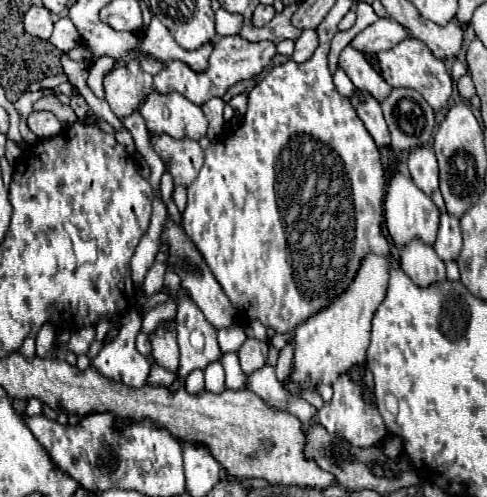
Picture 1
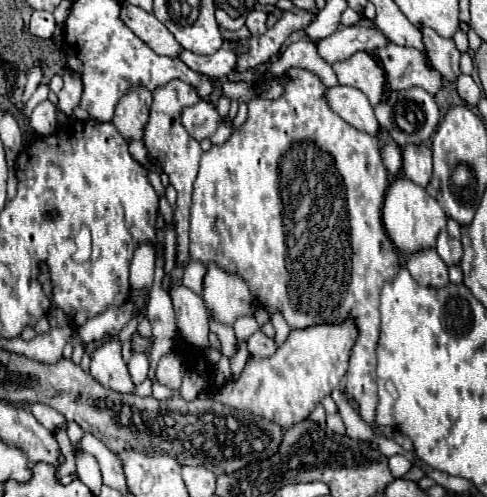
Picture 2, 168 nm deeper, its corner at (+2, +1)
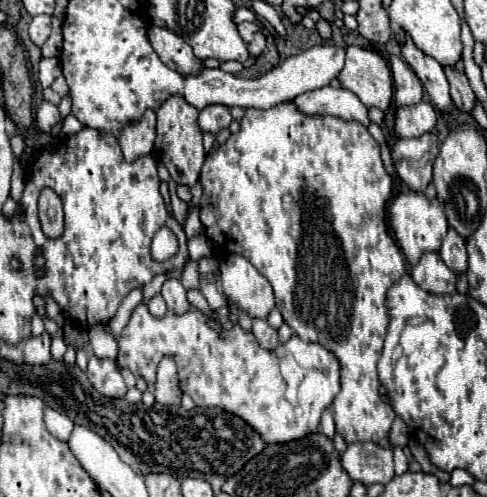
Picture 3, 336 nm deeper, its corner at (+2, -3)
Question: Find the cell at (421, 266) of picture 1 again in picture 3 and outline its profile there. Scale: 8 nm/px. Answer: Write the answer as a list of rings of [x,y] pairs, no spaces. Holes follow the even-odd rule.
[[[424,252],[420,262],[412,268],[412,278],[420,288],[432,294],[452,294],[456,290],[456,274],[442,264],[438,252]]]

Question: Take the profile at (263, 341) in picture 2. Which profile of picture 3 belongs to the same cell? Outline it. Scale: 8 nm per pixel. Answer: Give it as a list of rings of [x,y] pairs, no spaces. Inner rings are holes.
[[[256,318],[254,326],[252,326],[252,334],[256,336],[258,344],[262,344],[262,348],[274,350],[278,346],[278,332],[266,320]]]

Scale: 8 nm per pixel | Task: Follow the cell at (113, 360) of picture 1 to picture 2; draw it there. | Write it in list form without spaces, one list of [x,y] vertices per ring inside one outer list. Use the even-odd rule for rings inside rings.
[[[110,338],[102,346],[92,352],[90,374],[106,388],[114,388],[122,394],[134,392],[134,382],[128,372],[128,364],[122,358],[122,342],[118,338]]]

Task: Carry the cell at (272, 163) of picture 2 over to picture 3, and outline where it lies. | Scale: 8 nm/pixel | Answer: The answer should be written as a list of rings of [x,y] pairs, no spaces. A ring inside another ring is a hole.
[[[282,102],[282,104],[272,106],[268,110],[248,108],[246,114],[244,114],[244,118],[242,118],[242,122],[240,122],[240,132],[232,134],[226,140],[226,144],[220,146],[216,152],[210,152],[208,158],[206,158],[206,162],[204,162],[204,168],[202,168],[202,174],[200,174],[200,180],[202,180],[202,186],[204,186],[204,194],[202,194],[202,200],[200,200],[200,220],[202,220],[204,228],[206,228],[206,234],[212,240],[214,238],[224,238],[226,240],[224,248],[228,252],[246,256],[246,260],[250,260],[258,268],[258,272],[262,272],[270,280],[270,284],[274,288],[274,294],[276,294],[276,308],[282,312],[282,316],[290,324],[290,328],[302,340],[320,342],[326,350],[334,352],[334,356],[338,358],[338,362],[340,362],[340,376],[342,376],[342,390],[340,390],[340,394],[332,402],[332,414],[334,414],[334,422],[336,422],[336,434],[342,436],[346,440],[346,444],[374,440],[382,448],[392,448],[396,474],[404,474],[408,470],[408,458],[402,452],[402,448],[400,446],[392,446],[390,438],[388,438],[390,426],[392,426],[392,422],[396,418],[396,412],[392,410],[390,404],[386,404],[380,398],[380,394],[378,394],[380,380],[378,380],[378,372],[376,372],[376,364],[378,364],[378,358],[380,358],[380,352],[382,352],[386,328],[388,328],[388,322],[390,322],[388,306],[386,306],[386,292],[406,272],[402,252],[400,252],[396,240],[392,238],[392,234],[388,234],[390,228],[388,228],[388,222],[386,222],[388,202],[392,198],[392,180],[390,180],[390,176],[386,174],[386,170],[382,166],[380,148],[378,148],[376,140],[368,134],[368,130],[366,130],[364,124],[360,124],[360,122],[348,122],[348,120],[342,120],[342,118],[336,118],[336,116],[314,116],[316,130],[308,136],[304,132],[304,122],[306,120],[308,120],[308,116],[300,114],[298,108],[294,108],[292,102]],[[284,192],[296,196],[296,206],[292,210],[284,210],[282,208],[282,194]]]

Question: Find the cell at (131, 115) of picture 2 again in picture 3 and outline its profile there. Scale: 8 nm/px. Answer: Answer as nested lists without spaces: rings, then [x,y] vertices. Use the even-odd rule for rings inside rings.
[[[146,110],[146,114],[138,124],[126,126],[120,134],[120,146],[124,158],[128,162],[134,162],[140,156],[152,154],[154,138],[156,138],[156,114],[152,110]]]

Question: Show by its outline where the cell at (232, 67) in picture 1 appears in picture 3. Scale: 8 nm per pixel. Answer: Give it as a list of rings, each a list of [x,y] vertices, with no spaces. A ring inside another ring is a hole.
[[[172,96],[158,108],[156,116],[158,116],[156,144],[154,144],[156,160],[170,170],[170,176],[176,184],[194,186],[206,158],[206,152],[202,146],[202,130],[198,126],[198,110],[188,102],[184,102],[180,96]]]

